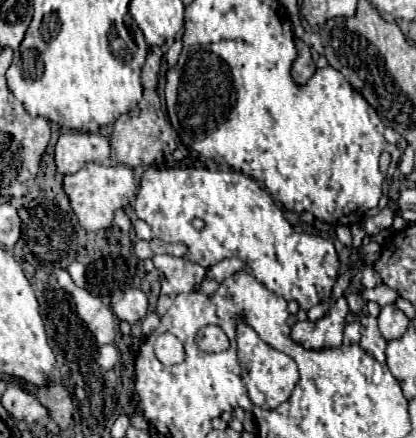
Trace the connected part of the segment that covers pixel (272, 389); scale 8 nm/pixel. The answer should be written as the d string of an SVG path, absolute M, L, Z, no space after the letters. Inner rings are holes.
M245 320L237 322L237 346L239 346L239 360L245 368L245 384L249 388L249 398L253 400L253 404L261 408L267 410L277 408L291 396L299 380L297 364L286 354L271 348L261 340Z

